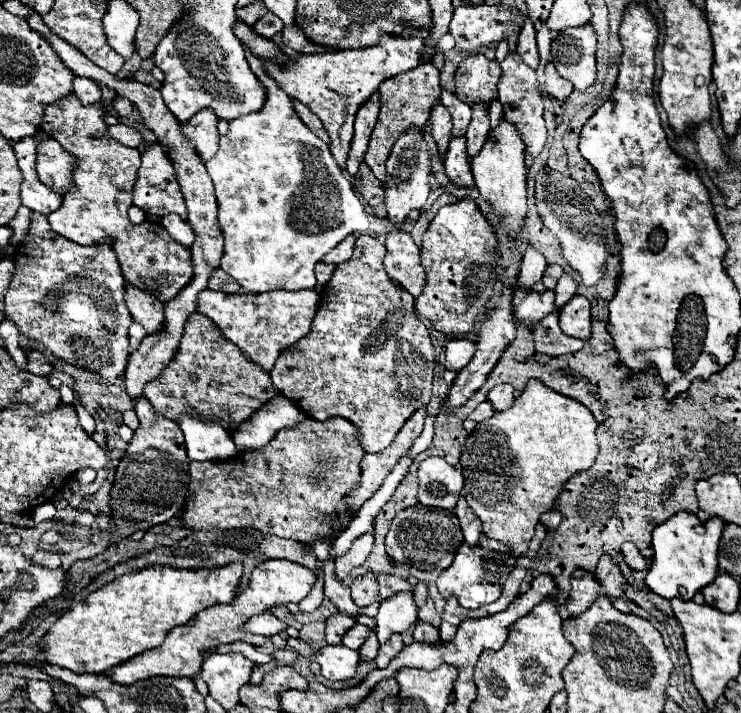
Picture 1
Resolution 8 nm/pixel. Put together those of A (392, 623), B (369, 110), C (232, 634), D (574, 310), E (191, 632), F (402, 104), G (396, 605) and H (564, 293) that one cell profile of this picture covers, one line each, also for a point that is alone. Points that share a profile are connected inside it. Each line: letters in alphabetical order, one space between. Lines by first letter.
A G
B
C E
D
F
H

